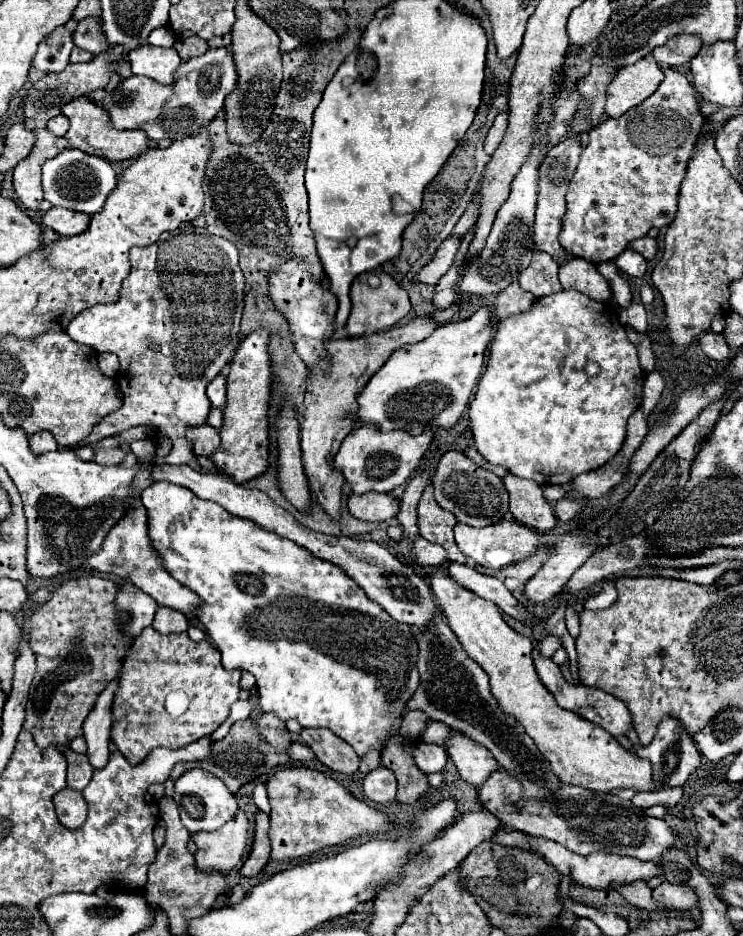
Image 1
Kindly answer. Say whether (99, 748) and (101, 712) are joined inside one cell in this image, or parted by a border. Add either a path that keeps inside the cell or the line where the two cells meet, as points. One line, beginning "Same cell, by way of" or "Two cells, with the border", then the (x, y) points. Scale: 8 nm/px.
Same cell, by way of (101, 730)

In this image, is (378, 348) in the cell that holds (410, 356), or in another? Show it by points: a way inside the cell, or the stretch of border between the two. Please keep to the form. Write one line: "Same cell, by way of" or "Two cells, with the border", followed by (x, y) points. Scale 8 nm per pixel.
Two cells, with the border (357, 399), (364, 386), (368, 383), (368, 380), (379, 371), (393, 353), (406, 346), (420, 343), (423, 339), (427, 339), (440, 326)

